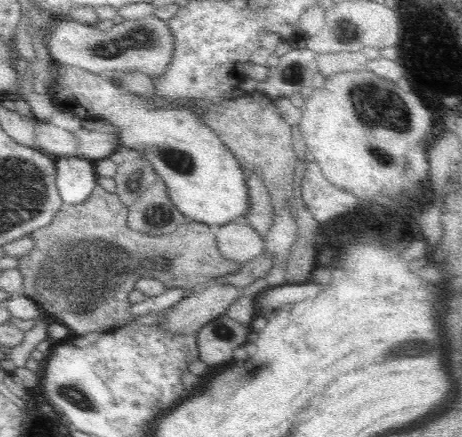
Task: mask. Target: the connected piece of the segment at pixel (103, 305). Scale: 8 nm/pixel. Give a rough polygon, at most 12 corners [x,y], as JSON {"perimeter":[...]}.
{"perimeter":[[97,184],[17,258],[22,293],[83,336],[134,316],[105,300],[107,242],[135,250],[127,207]]}

